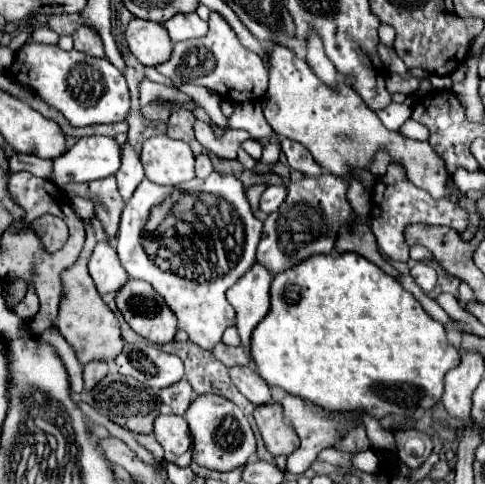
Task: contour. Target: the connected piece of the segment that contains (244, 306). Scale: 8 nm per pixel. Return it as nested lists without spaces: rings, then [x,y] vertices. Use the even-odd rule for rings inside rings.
[[[254,263],[242,279],[226,291],[230,305],[236,309],[238,333],[242,339],[242,347],[250,353],[250,335],[254,327],[266,317],[270,309],[270,283],[272,275],[262,263]]]

